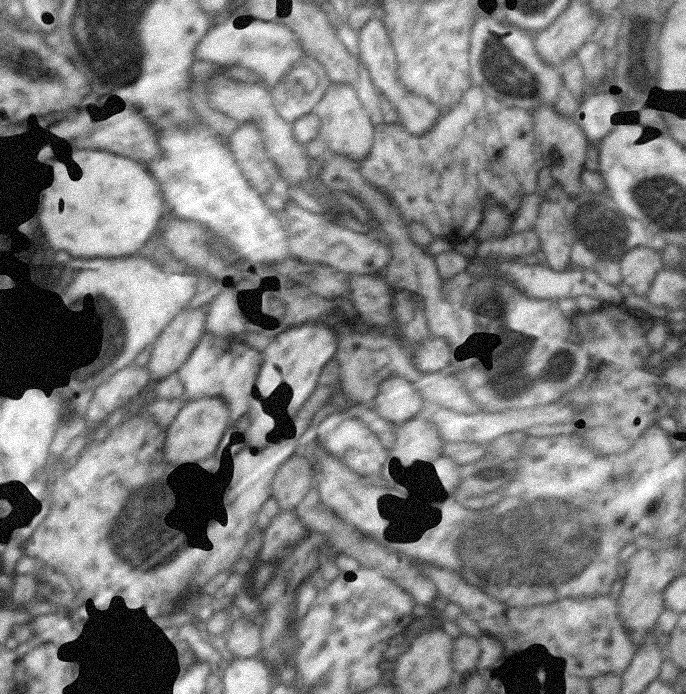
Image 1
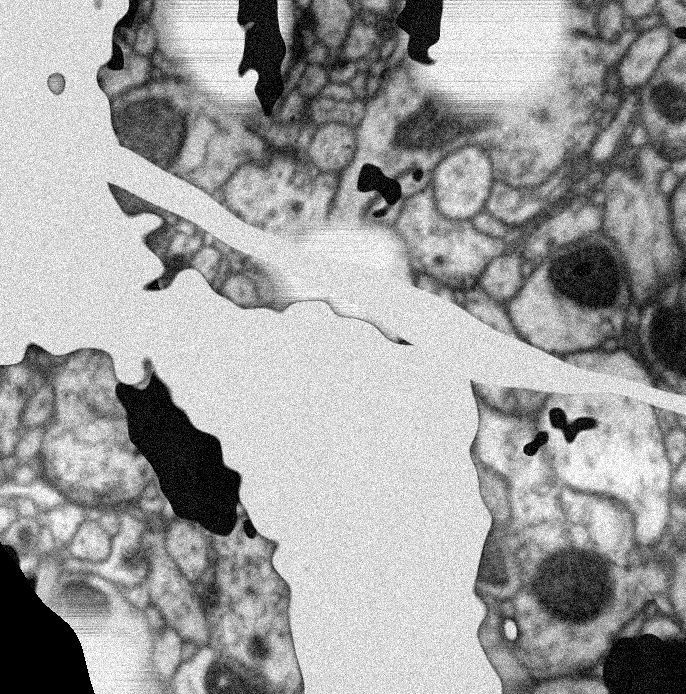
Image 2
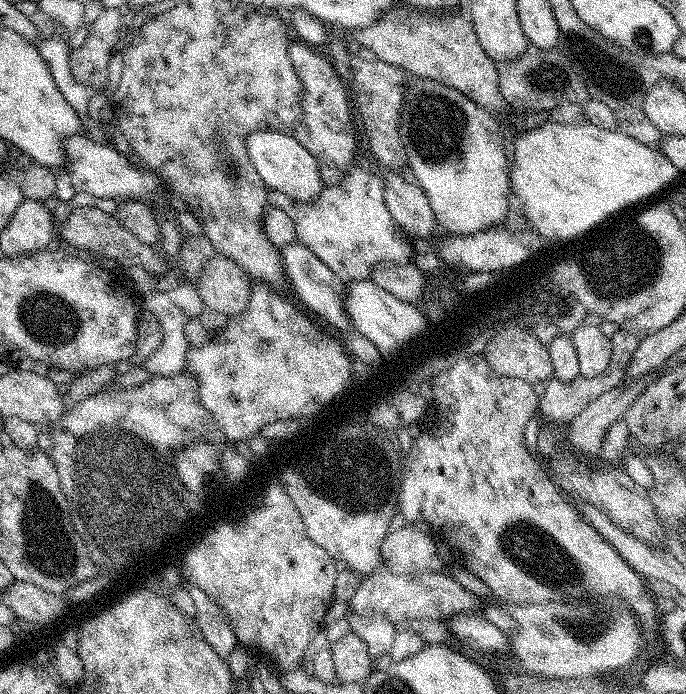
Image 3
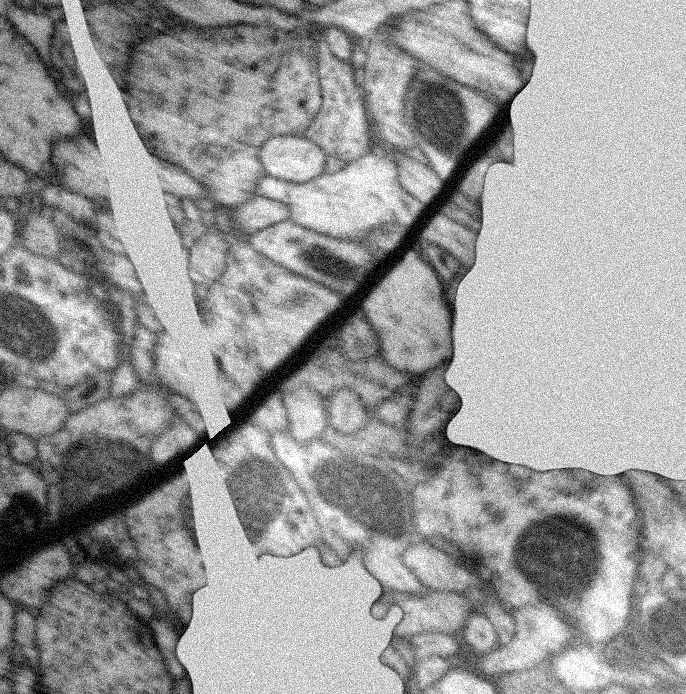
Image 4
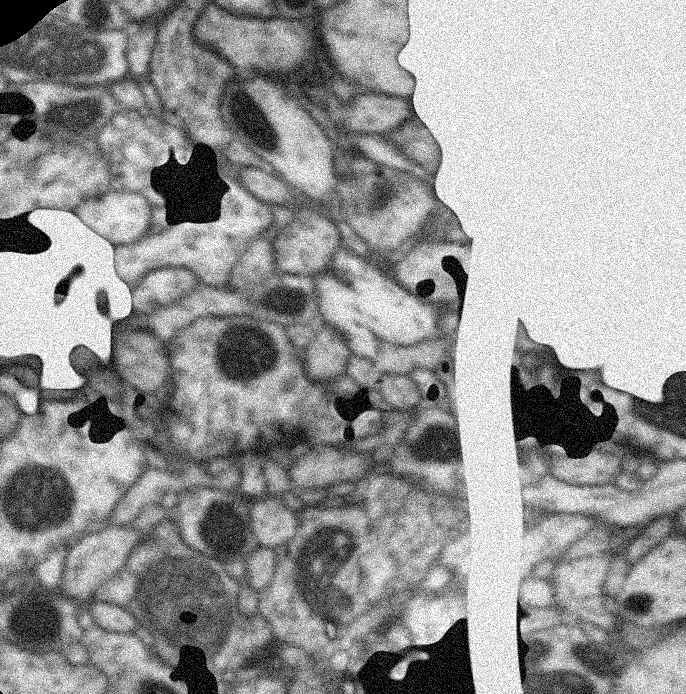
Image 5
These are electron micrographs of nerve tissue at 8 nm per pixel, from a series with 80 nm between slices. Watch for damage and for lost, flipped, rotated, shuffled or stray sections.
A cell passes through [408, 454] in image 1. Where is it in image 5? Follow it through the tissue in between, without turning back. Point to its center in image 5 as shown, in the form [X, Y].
[321, 466]

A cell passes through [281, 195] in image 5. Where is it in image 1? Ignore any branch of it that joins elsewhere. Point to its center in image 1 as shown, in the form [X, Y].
[177, 341]

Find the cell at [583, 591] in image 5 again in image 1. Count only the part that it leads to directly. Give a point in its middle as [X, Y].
[637, 268]

